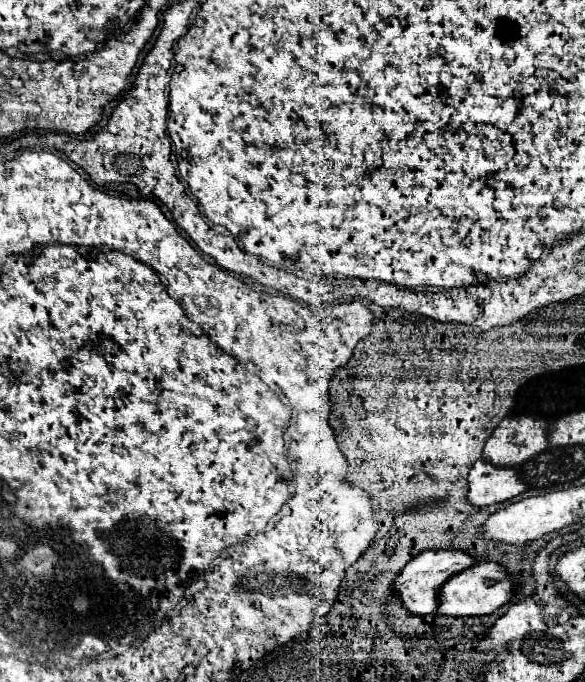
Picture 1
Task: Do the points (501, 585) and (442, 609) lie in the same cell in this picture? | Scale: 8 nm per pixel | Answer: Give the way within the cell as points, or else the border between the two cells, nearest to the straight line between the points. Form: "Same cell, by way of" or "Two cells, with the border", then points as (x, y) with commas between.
Same cell, by way of (477, 606)

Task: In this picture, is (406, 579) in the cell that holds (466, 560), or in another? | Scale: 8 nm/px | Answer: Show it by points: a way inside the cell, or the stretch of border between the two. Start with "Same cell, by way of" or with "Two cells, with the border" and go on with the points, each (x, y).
Same cell, by way of (429, 564), (410, 573)

